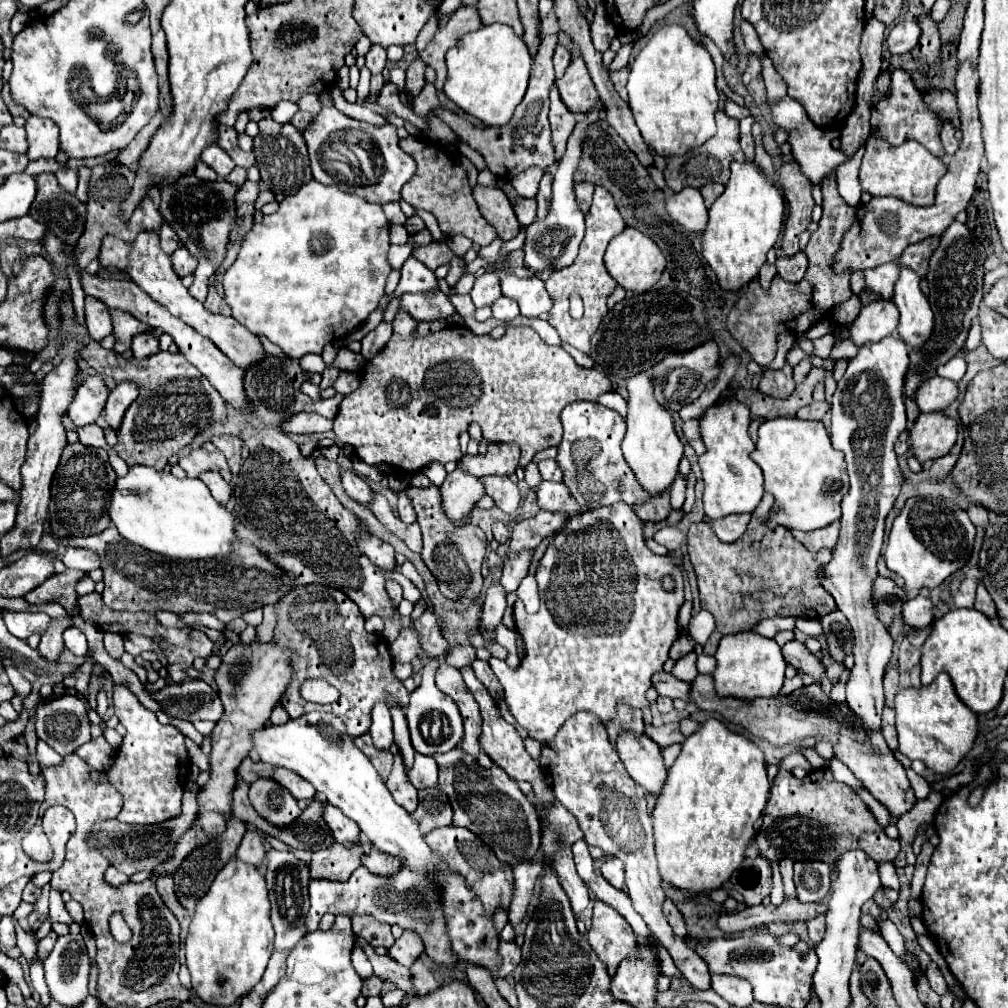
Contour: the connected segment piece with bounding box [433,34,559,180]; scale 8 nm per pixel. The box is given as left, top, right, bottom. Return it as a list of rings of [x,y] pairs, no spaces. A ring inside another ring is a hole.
[[[557,34],[543,36],[539,52],[537,52],[533,68],[531,68],[527,94],[521,100],[521,104],[515,108],[513,118],[505,126],[483,126],[483,128],[479,128],[479,126],[471,126],[471,122],[463,120],[461,116],[457,116],[455,112],[449,112],[445,108],[433,110],[463,142],[467,142],[473,150],[477,150],[485,158],[487,168],[497,178],[511,180],[515,174],[519,174],[521,170],[525,170],[529,166],[547,168],[555,162],[555,148],[553,148],[553,142],[551,142],[551,126],[549,126],[547,114],[549,114],[549,90],[555,82],[553,52],[555,52],[555,46],[559,44],[557,38],[559,38]]]

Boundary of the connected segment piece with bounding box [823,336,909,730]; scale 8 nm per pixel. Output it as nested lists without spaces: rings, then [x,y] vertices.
[[[887,336],[875,344],[865,344],[859,354],[849,360],[845,376],[837,382],[837,390],[833,394],[831,402],[831,444],[833,448],[841,450],[845,454],[851,486],[847,496],[841,502],[843,516],[841,516],[841,532],[839,540],[833,552],[833,560],[825,566],[825,578],[823,578],[823,588],[835,598],[837,608],[845,614],[845,618],[851,624],[853,636],[855,636],[855,666],[851,668],[851,678],[847,682],[847,704],[853,708],[857,716],[863,718],[867,728],[879,730],[881,728],[881,710],[883,710],[883,674],[885,666],[891,658],[891,648],[893,640],[887,632],[887,628],[877,620],[875,610],[873,610],[873,596],[871,596],[871,586],[873,580],[877,578],[877,558],[881,554],[883,546],[883,536],[885,536],[885,518],[895,502],[895,498],[901,492],[903,486],[903,474],[897,464],[897,456],[893,450],[893,444],[897,442],[899,434],[905,430],[905,404],[903,404],[903,378],[905,378],[905,368],[909,364],[909,346],[893,336]]]

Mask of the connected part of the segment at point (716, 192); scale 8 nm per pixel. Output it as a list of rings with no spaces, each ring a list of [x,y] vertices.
[[[707,184],[707,186],[703,186],[701,188],[701,194],[703,194],[703,198],[705,198],[705,204],[707,204],[707,208],[723,194],[723,184]]]

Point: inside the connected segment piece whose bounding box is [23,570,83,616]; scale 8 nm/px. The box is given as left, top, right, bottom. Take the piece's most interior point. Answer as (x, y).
(60, 587)

